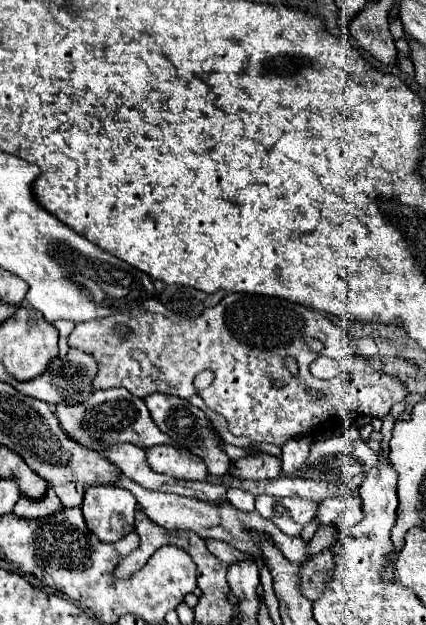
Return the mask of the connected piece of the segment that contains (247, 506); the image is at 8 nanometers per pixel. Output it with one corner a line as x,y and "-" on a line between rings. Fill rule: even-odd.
227,486
227,498
229,502
241,510
241,512
253,512
253,504
255,504
255,496
247,490
243,490
241,486

